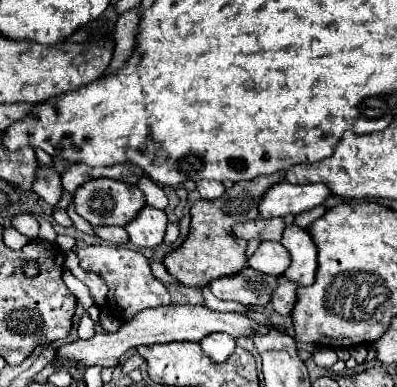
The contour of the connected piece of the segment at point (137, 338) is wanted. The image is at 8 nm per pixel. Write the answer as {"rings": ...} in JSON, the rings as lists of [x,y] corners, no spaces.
{"rings":[[[162,305],[154,309],[144,309],[138,313],[132,321],[124,323],[118,333],[98,333],[88,341],[76,341],[70,345],[64,345],[58,349],[60,357],[68,359],[78,359],[84,365],[104,365],[104,367],[114,367],[118,359],[128,351],[136,349],[140,345],[152,345],[152,343],[172,343],[172,341],[200,341],[202,337],[210,333],[228,333],[234,339],[238,337],[248,337],[254,339],[256,335],[270,333],[272,329],[278,329],[280,333],[286,333],[286,327],[282,325],[272,325],[272,323],[258,323],[246,313],[220,313],[212,311],[204,305]]]}

